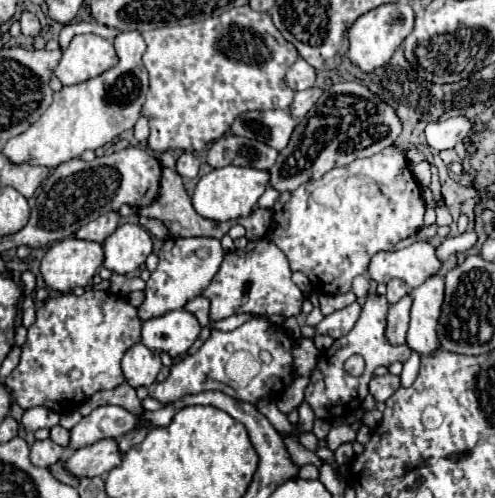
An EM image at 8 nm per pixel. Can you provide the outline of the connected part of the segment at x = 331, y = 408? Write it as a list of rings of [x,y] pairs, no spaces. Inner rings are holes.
[[[371,293],[363,305],[361,317],[357,321],[357,325],[351,329],[351,333],[347,333],[345,337],[337,339],[327,351],[323,351],[317,359],[317,367],[311,373],[311,383],[305,389],[305,401],[311,405],[313,413],[317,419],[323,421],[335,421],[339,417],[347,417],[353,411],[357,411],[361,407],[361,403],[365,401],[365,397],[369,395],[367,385],[371,381],[373,371],[379,365],[391,365],[395,361],[405,363],[411,355],[411,349],[407,345],[389,345],[387,337],[385,337],[385,325],[387,325],[387,311],[389,311],[389,301],[387,297],[381,297],[377,293]],[[351,355],[363,355],[365,359],[365,371],[359,377],[351,377],[345,371],[345,361]]]

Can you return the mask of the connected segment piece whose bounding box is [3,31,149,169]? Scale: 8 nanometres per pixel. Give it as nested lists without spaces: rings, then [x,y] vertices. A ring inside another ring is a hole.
[[[127,31],[117,35],[113,45],[119,55],[119,63],[113,69],[95,79],[69,85],[53,93],[53,103],[39,117],[39,121],[35,121],[25,133],[7,141],[7,145],[3,147],[3,155],[13,165],[27,163],[53,169],[69,159],[81,157],[81,153],[89,147],[99,149],[111,143],[117,135],[137,123],[149,91],[149,79],[141,61],[145,53],[145,41],[139,31]]]

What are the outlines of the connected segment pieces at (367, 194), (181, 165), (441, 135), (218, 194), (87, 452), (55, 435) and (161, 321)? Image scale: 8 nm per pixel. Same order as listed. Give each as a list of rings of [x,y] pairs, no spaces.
[[[387,147],[373,157],[357,159],[345,167],[331,169],[321,179],[307,181],[295,191],[281,193],[271,211],[275,219],[275,231],[271,233],[271,239],[285,253],[291,269],[305,273],[315,293],[339,295],[349,293],[351,281],[357,275],[367,273],[373,253],[391,251],[399,241],[415,235],[423,227],[425,201],[419,183],[403,159],[403,153],[395,147]]]
[[[181,153],[177,159],[177,173],[185,179],[195,179],[199,173],[199,159],[193,153]]]
[[[451,117],[441,123],[429,123],[425,129],[427,145],[435,151],[453,149],[469,133],[469,119],[465,117]]]
[[[227,165],[223,169],[213,169],[205,177],[201,177],[191,199],[199,215],[213,221],[229,221],[229,219],[249,217],[255,211],[257,201],[267,187],[269,187],[269,171]]]
[[[101,439],[89,447],[77,449],[65,461],[65,469],[77,479],[105,477],[119,463],[121,463],[121,455],[117,451],[117,441],[115,439]]]
[[[55,425],[51,429],[51,441],[57,443],[57,445],[61,445],[61,447],[67,447],[69,445],[69,431],[63,429],[61,425]]]
[[[177,309],[143,321],[141,343],[153,353],[169,353],[171,357],[177,357],[189,351],[199,331],[201,327],[197,319],[191,313]]]

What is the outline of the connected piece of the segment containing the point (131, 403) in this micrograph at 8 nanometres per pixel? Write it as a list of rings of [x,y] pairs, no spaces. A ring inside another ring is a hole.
[[[125,381],[121,383],[119,387],[115,389],[109,389],[109,391],[99,391],[95,393],[93,397],[89,397],[81,407],[79,407],[79,413],[81,415],[89,415],[95,407],[101,407],[101,405],[119,405],[119,407],[125,407],[133,413],[141,413],[143,407],[141,407],[141,401],[139,397],[135,395],[135,389]]]

